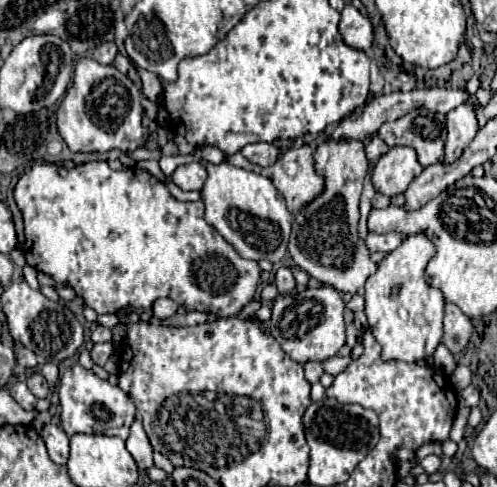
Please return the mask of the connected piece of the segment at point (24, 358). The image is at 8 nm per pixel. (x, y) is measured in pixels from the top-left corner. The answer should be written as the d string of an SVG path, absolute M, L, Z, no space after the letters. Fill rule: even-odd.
M20 347L20 349L16 351L16 359L18 359L18 365L20 365L22 369L36 369L36 365L38 365L36 355L34 355L30 349L26 349L26 347Z

